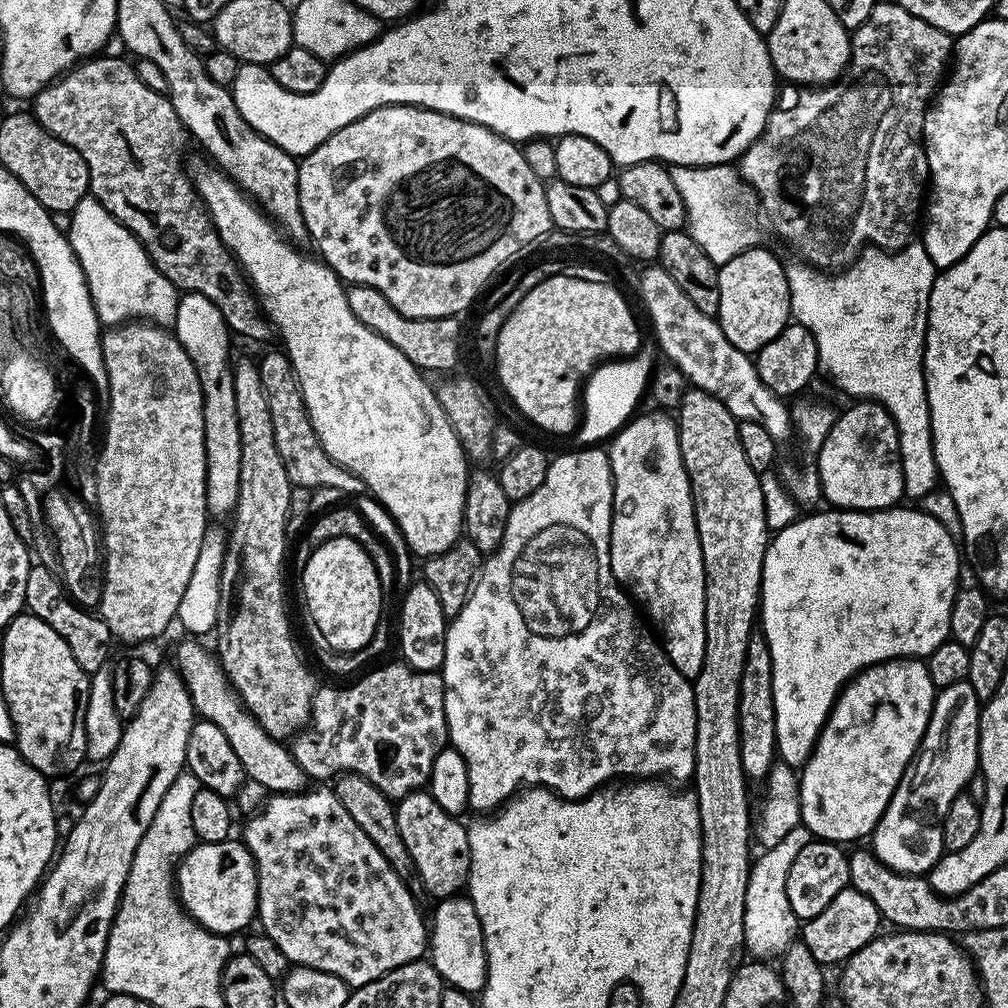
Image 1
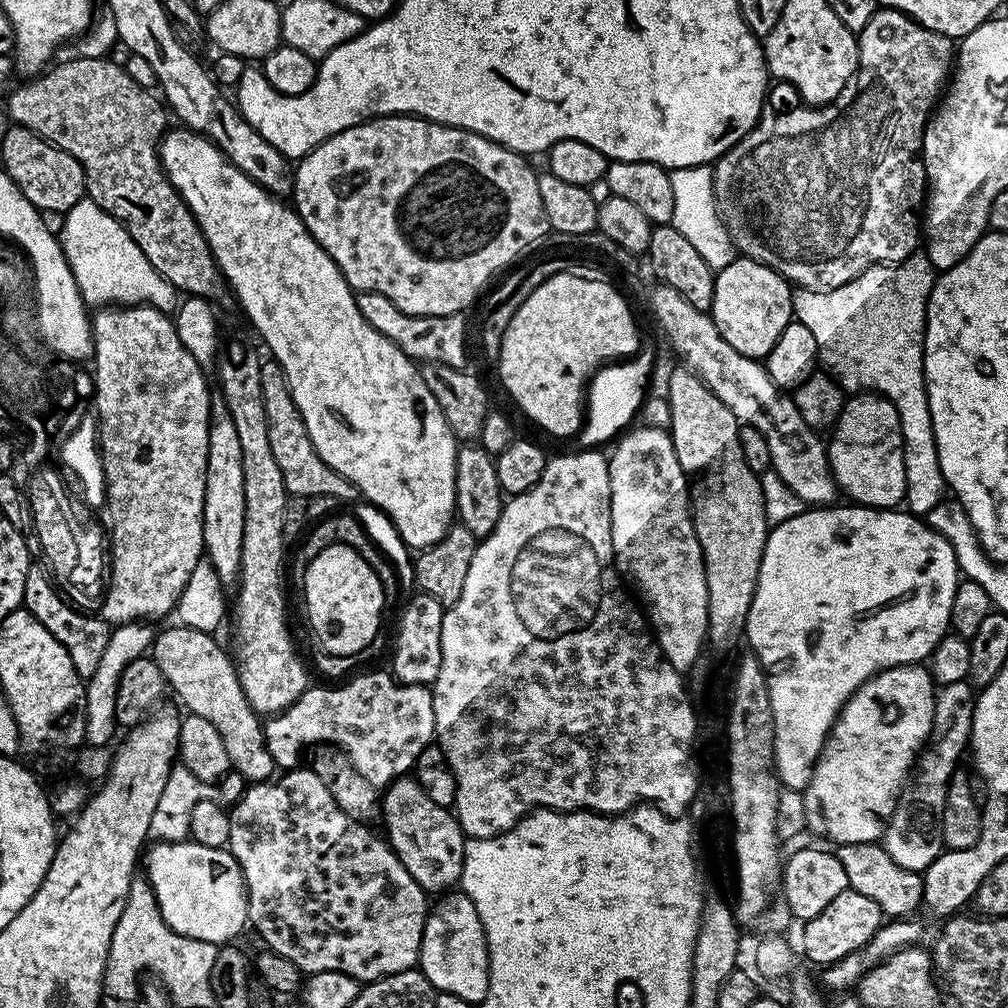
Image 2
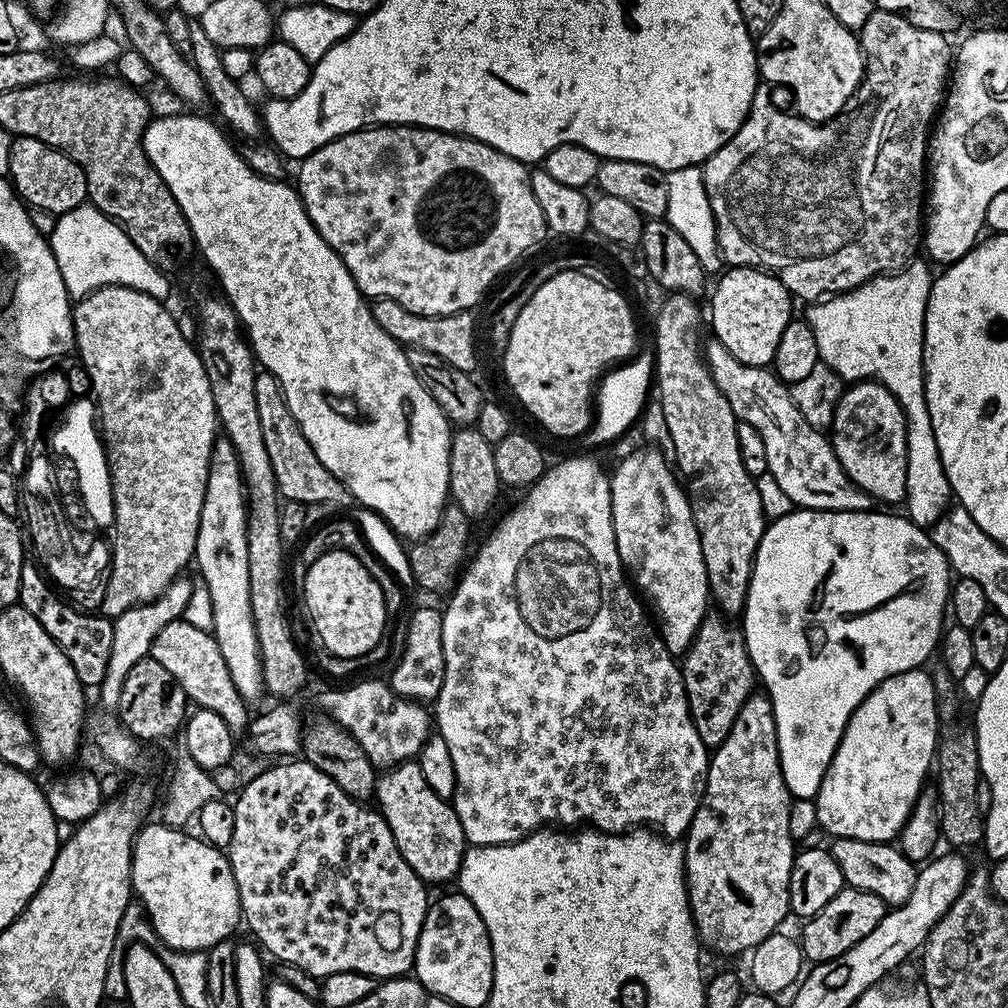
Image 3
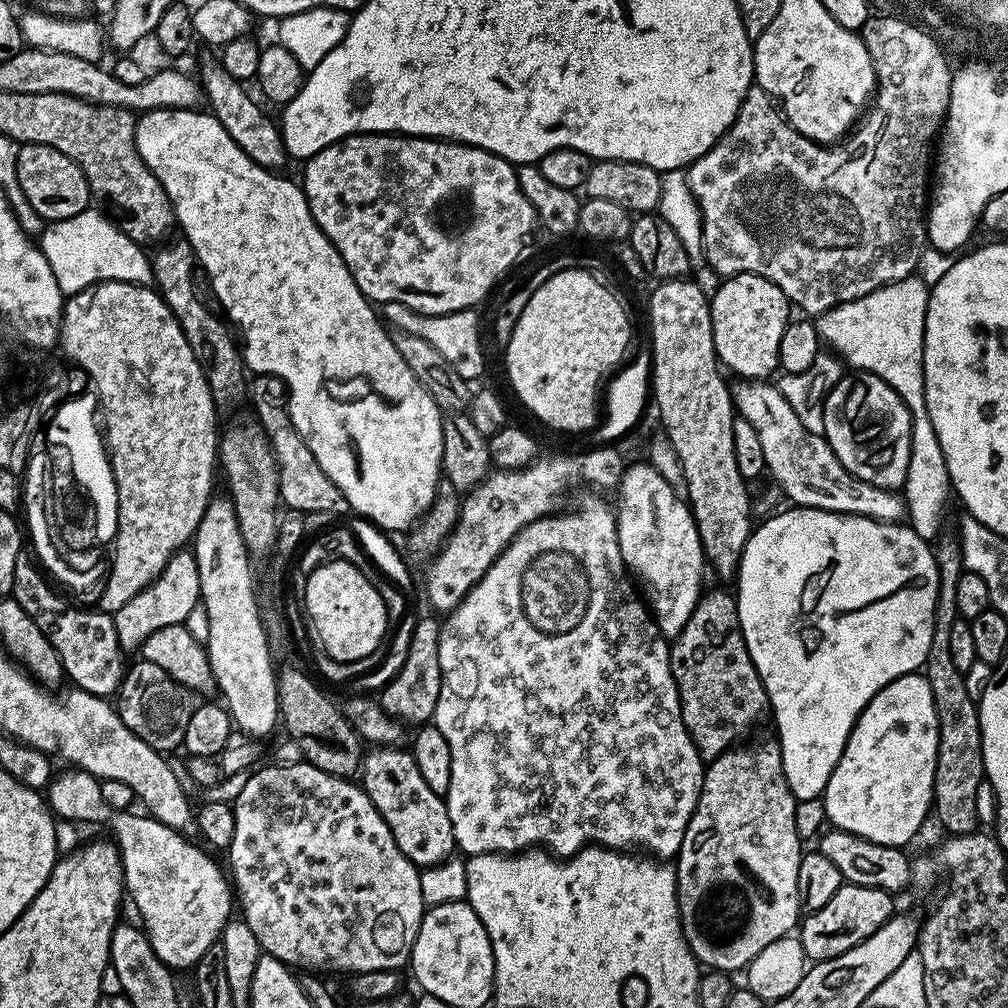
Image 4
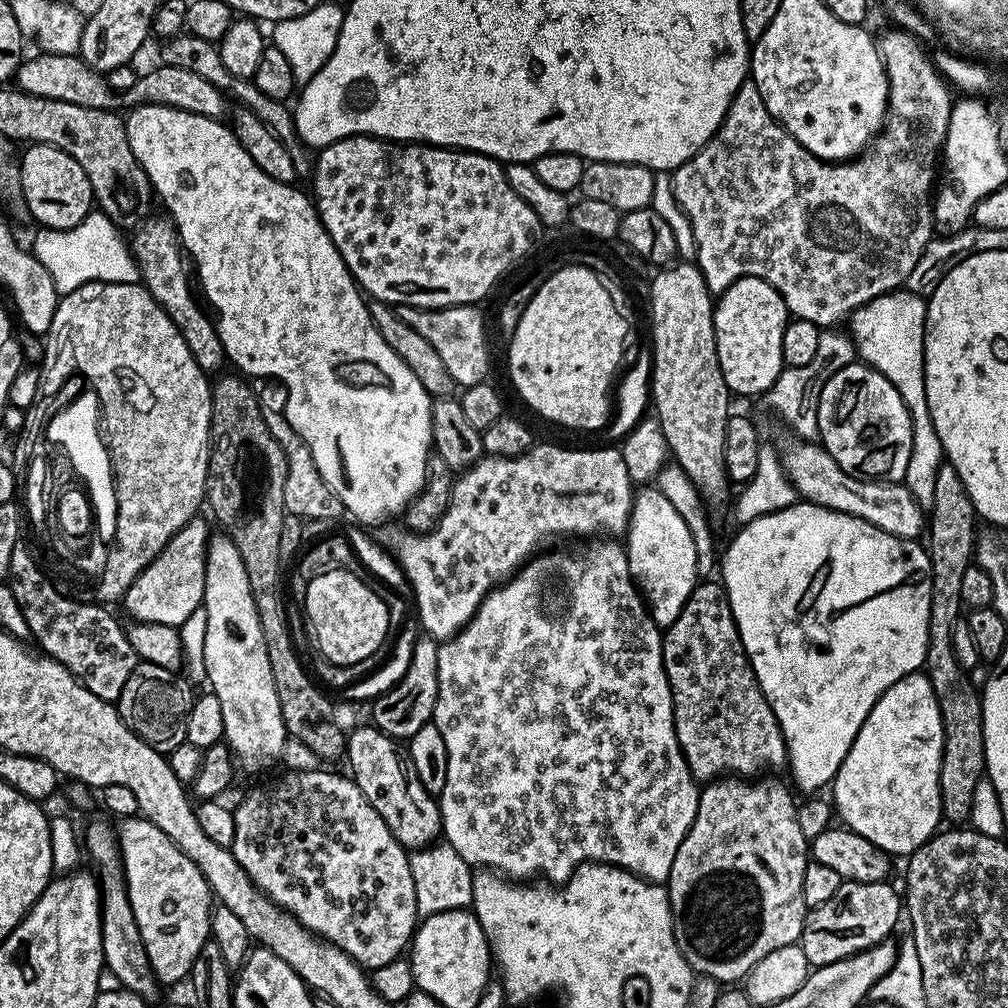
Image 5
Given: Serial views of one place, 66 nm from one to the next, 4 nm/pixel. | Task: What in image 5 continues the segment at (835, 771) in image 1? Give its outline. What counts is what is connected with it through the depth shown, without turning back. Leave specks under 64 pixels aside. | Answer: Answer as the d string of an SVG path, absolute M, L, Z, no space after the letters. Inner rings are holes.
M923 671L911 672L906 678L894 682L894 686L890 686L890 690L878 698L866 722L862 722L836 779L830 785L830 800L835 815L844 819L841 820L843 827L862 834L862 838L893 857L911 856L918 846L936 835L942 824L940 767L943 745L940 707L934 698L934 686L930 686L927 675Z

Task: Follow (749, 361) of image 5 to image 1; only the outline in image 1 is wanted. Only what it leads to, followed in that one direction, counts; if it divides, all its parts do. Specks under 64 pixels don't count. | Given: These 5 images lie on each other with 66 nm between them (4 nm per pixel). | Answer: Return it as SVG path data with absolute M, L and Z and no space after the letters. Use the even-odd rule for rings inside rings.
M747 248L737 251L730 262L719 265L718 319L722 334L726 334L738 350L755 354L790 323L792 307L785 265L780 265L779 258L764 248Z

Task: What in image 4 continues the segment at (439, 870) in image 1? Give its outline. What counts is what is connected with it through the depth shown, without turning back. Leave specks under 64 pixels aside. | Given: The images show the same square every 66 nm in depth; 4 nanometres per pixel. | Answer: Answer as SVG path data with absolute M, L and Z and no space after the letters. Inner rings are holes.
M372 746L363 753L359 775L364 776L362 787L378 814L390 826L398 850L410 858L410 862L423 870L435 864L443 864L457 851L454 826L450 826L450 814L445 797L434 794L426 786L414 762L411 751L400 746Z

